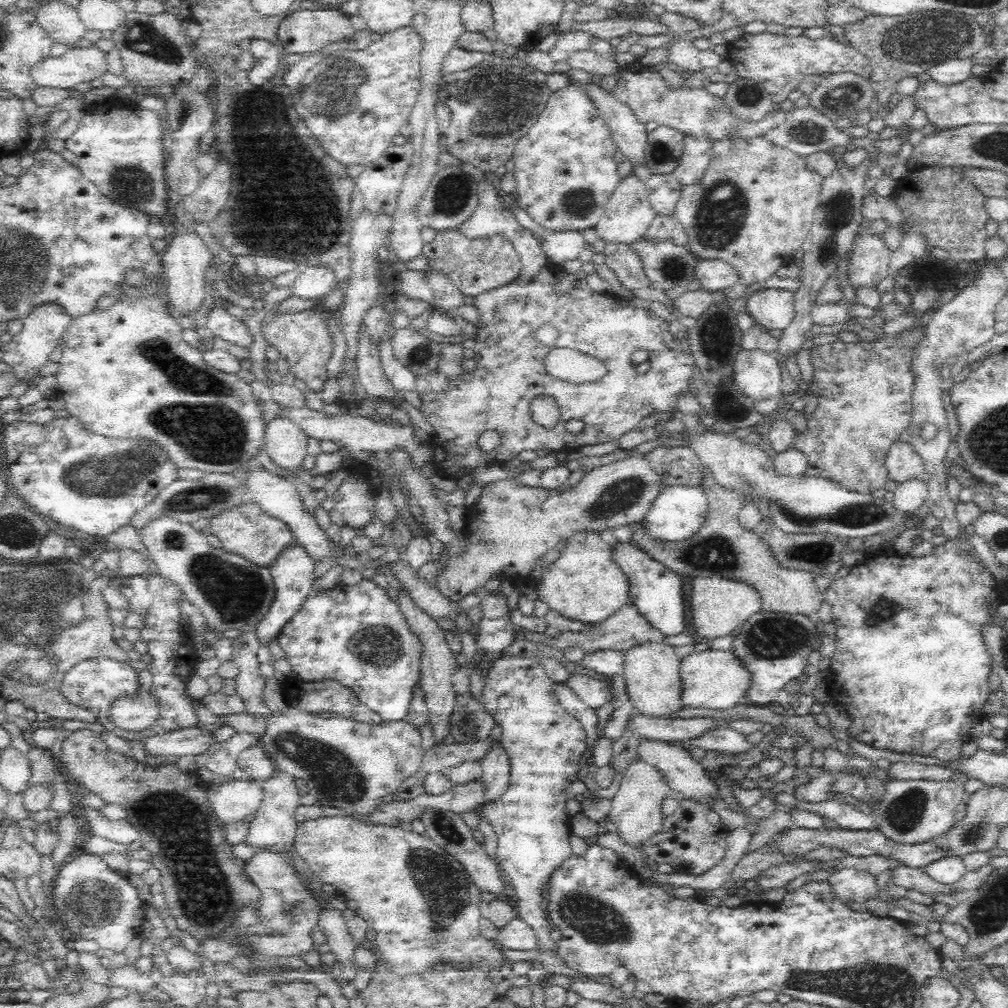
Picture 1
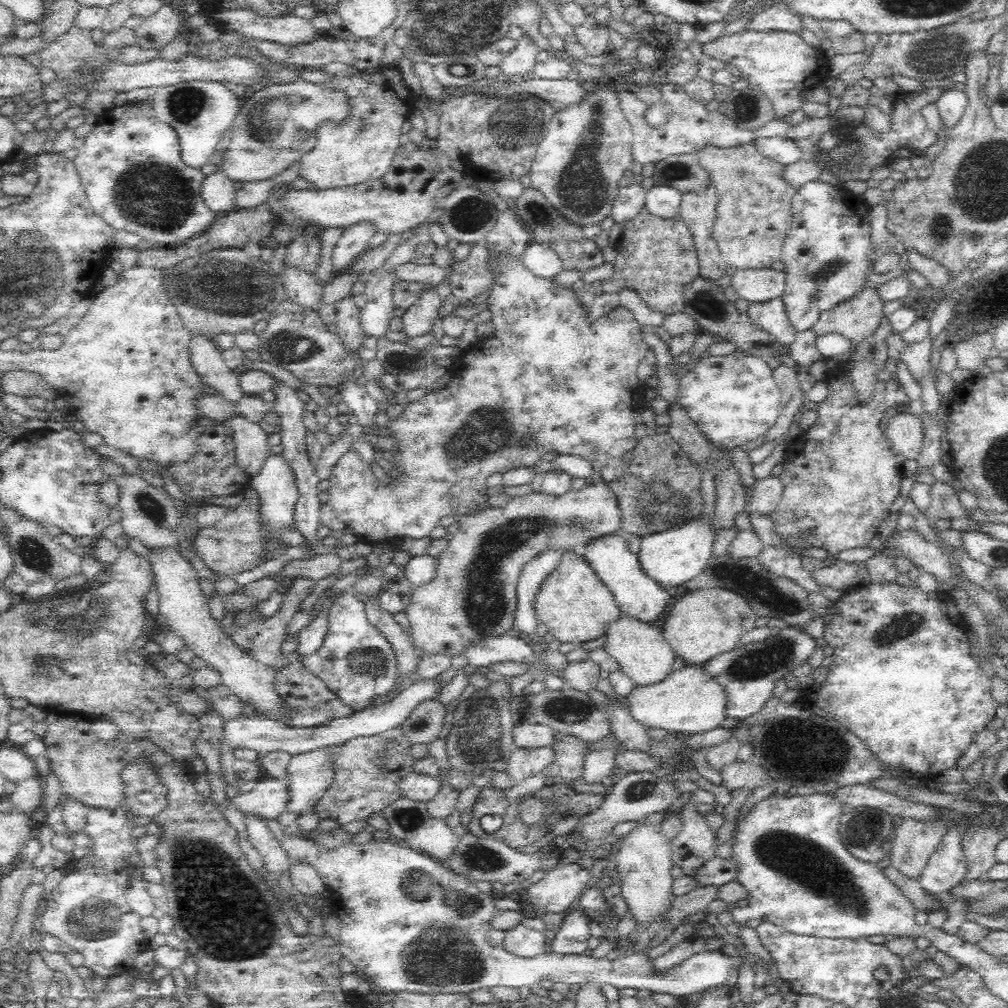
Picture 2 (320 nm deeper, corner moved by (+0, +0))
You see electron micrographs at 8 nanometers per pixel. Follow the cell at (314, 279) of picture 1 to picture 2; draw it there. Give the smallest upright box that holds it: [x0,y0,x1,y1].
[332,222,376,275]

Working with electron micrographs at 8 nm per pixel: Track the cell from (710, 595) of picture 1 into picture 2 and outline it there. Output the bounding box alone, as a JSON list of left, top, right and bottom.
[662,588,757,665]

